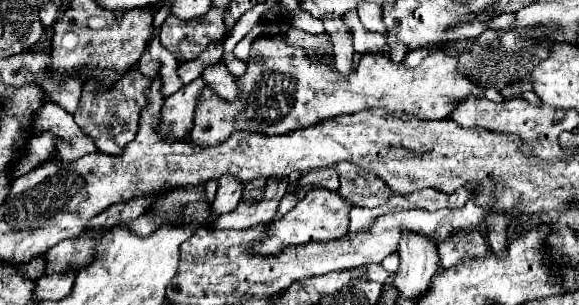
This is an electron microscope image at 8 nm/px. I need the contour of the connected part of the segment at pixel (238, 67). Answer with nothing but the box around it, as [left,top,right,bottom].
[223,53,247,77]

